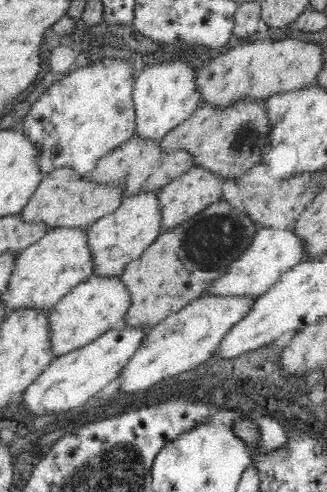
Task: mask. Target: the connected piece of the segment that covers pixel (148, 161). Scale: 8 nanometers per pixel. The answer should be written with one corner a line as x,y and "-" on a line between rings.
135,134
119,148
112,149
103,156
88,176
97,184
113,184
121,180
123,186
126,186
126,196
130,197
135,196
137,192
159,192
175,180
175,177
187,172
195,164
195,158
189,150
181,148
172,149
170,152
162,147
162,140
152,140

